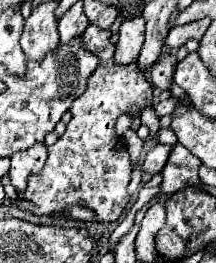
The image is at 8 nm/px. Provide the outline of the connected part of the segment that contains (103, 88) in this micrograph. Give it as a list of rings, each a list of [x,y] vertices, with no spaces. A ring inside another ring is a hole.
[[[91,24],[83,32],[83,46],[95,52],[101,58],[101,64],[91,74],[85,94],[73,102],[73,120],[67,124],[65,134],[49,146],[45,168],[27,178],[27,188],[19,194],[19,200],[33,202],[37,206],[33,214],[55,218],[61,218],[69,204],[82,202],[84,208],[96,213],[98,221],[110,223],[120,217],[130,200],[127,187],[131,180],[131,160],[123,138],[115,134],[115,120],[123,112],[129,116],[139,114],[153,92],[147,78],[135,70],[135,62],[129,62],[127,66],[115,62],[115,44],[111,42],[109,30],[99,30],[99,26]]]

